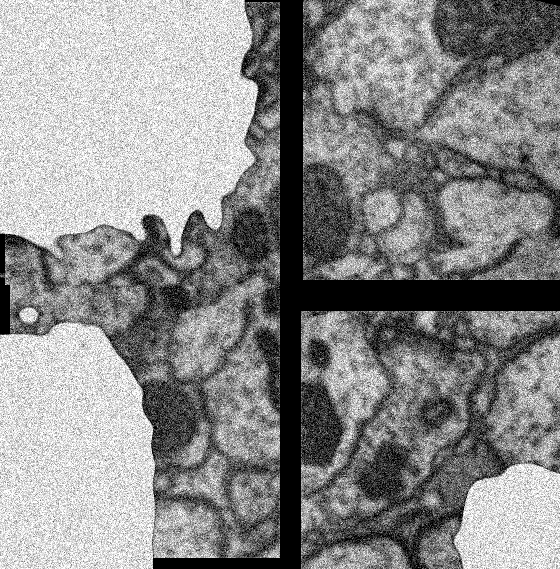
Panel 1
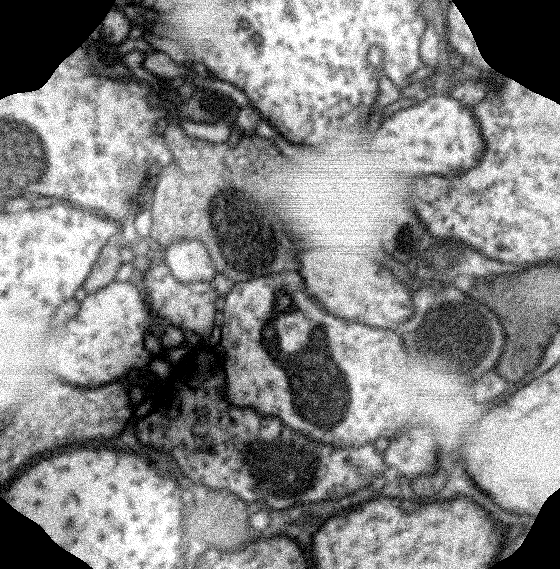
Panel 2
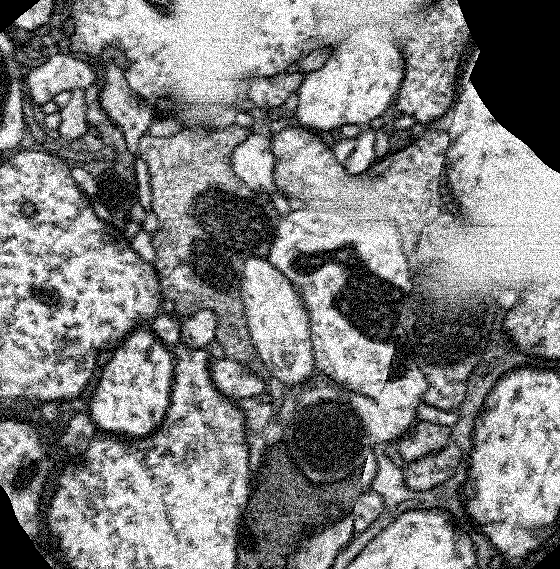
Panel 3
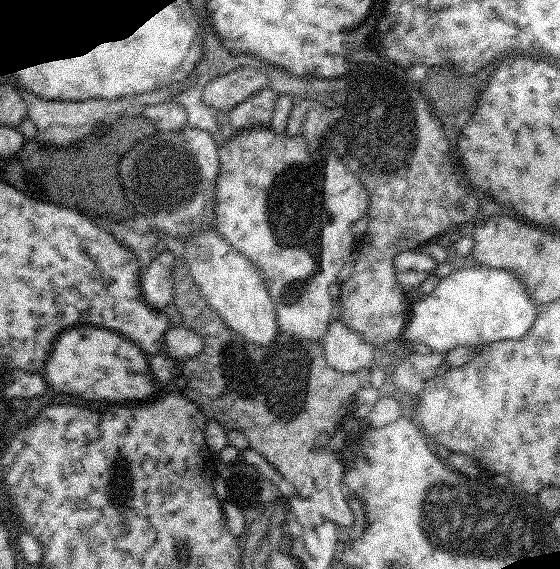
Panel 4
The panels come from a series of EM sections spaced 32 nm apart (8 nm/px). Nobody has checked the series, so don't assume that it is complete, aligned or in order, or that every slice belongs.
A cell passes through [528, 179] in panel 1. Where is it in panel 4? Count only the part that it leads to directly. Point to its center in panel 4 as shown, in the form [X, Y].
[456, 358]

